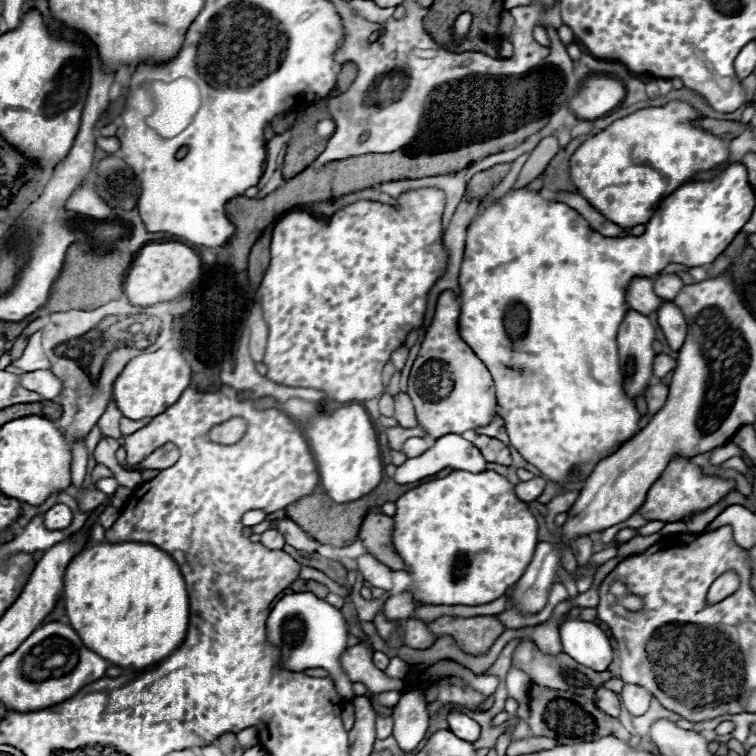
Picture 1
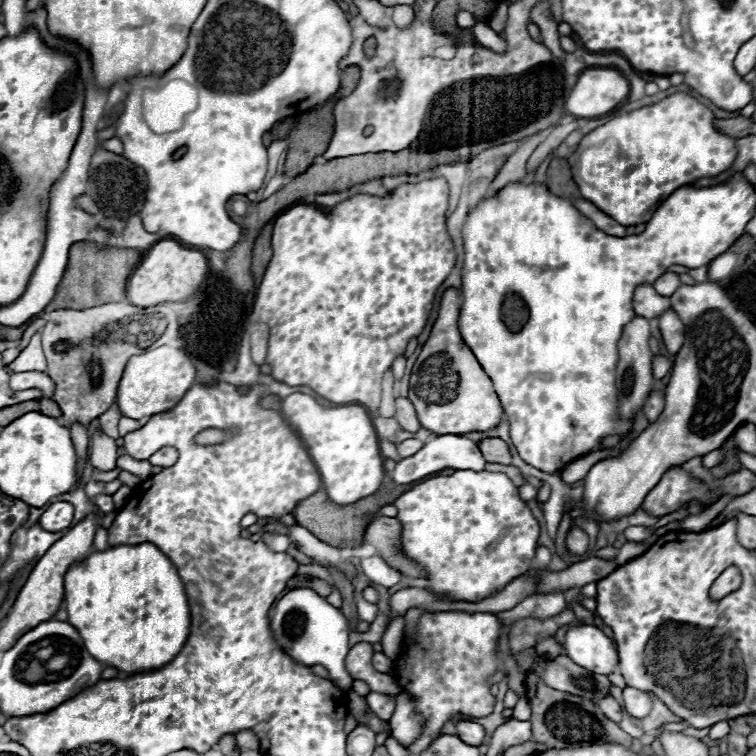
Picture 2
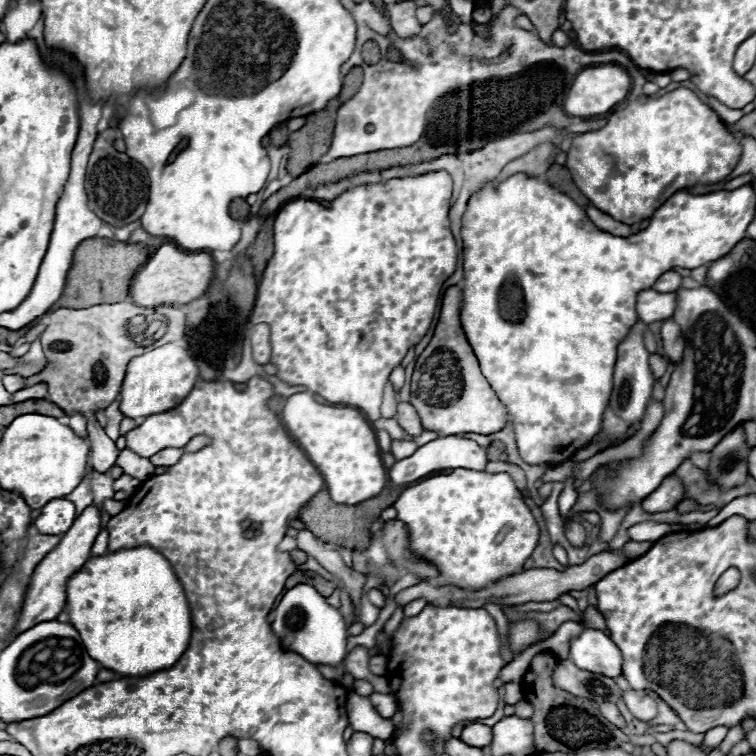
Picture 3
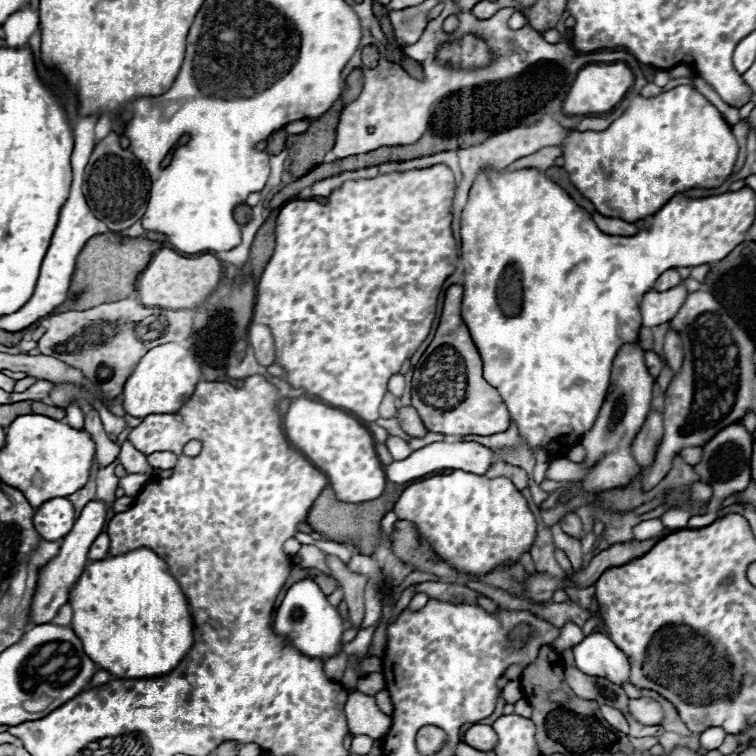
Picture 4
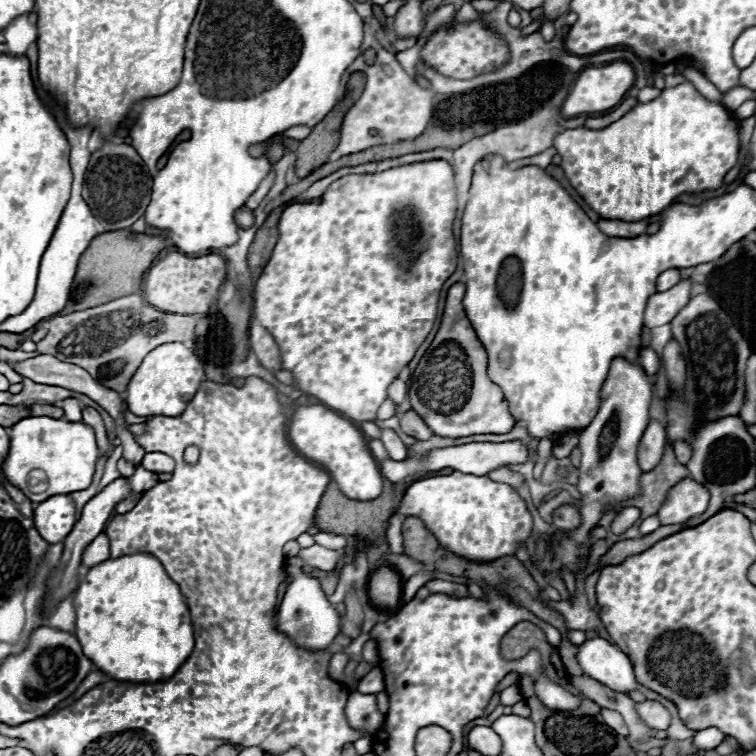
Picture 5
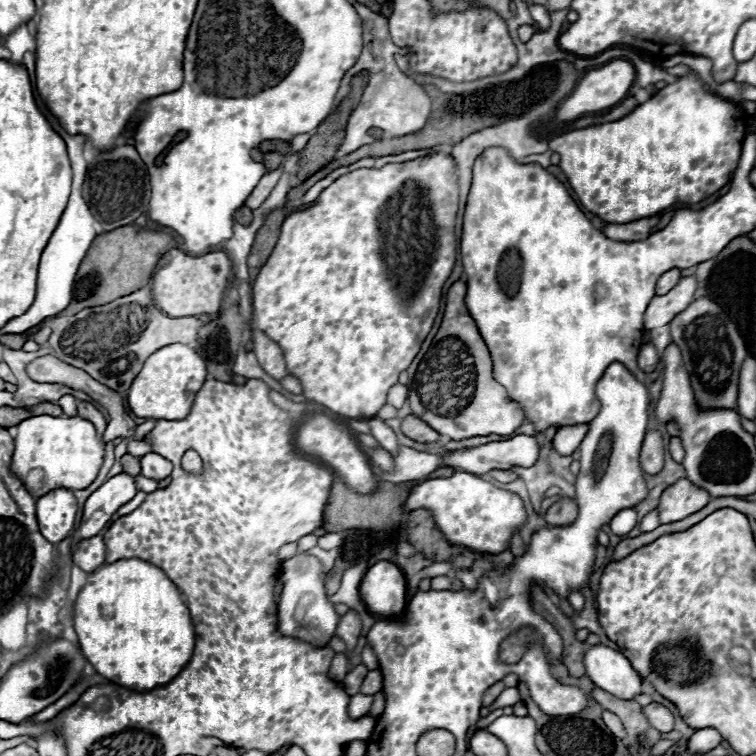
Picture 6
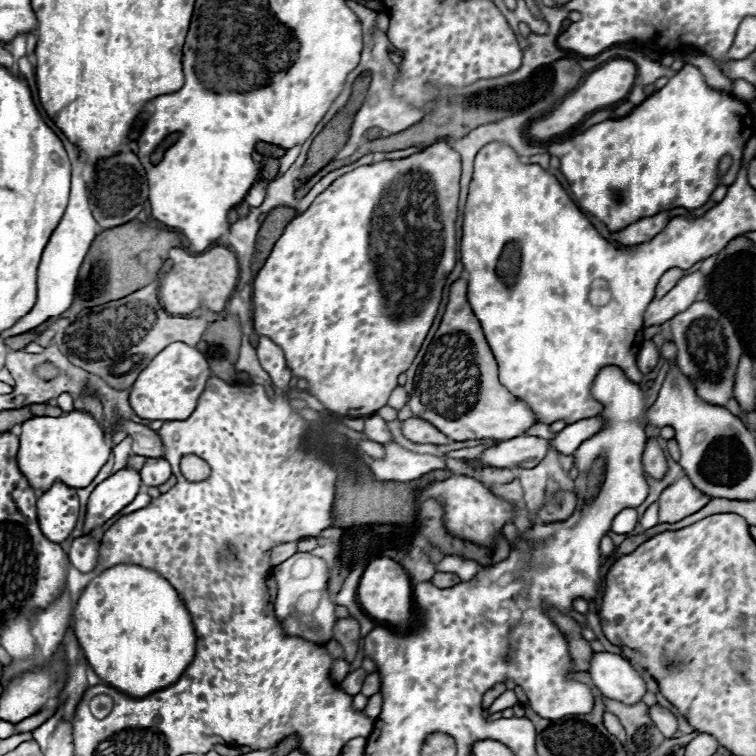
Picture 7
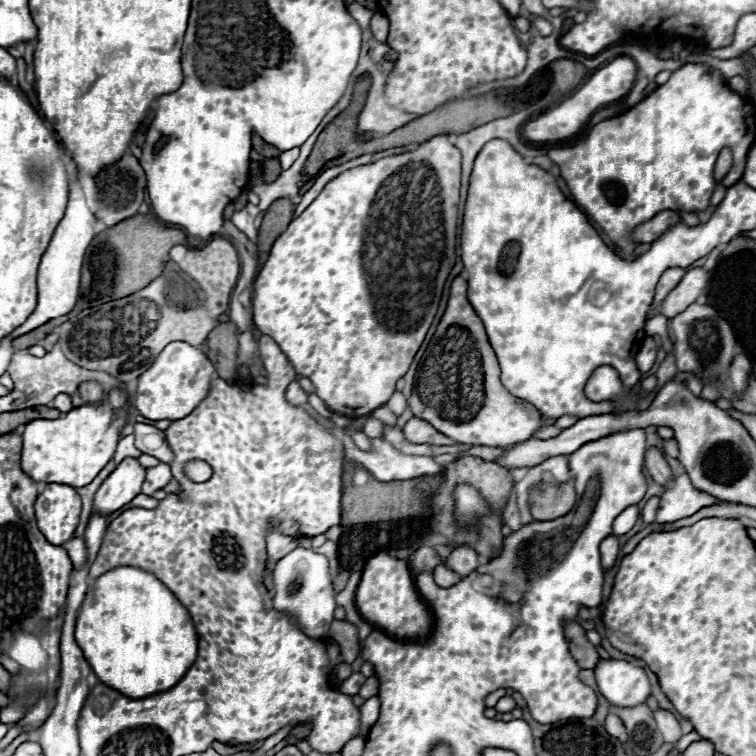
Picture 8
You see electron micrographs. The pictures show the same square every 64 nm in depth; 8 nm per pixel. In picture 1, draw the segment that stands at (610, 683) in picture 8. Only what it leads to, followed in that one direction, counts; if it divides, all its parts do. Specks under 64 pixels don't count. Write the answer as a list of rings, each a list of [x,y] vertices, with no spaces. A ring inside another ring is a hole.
[[[566,620],[560,626],[560,638],[564,652],[584,666],[604,672],[612,664],[614,652],[610,640],[596,624],[584,620]]]

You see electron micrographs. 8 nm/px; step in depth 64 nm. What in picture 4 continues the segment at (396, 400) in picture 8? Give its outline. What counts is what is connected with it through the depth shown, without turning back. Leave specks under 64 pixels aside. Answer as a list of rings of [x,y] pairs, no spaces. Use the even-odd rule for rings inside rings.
[[[402,374],[392,376],[392,380],[388,382],[388,392],[390,392],[394,398],[400,398],[400,396],[402,396],[402,392],[404,392],[404,376],[402,376]]]

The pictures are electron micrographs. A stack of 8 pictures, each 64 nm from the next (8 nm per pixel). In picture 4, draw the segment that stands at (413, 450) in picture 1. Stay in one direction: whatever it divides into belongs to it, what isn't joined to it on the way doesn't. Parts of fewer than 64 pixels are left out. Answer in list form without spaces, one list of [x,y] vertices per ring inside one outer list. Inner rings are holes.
[[[388,434],[386,446],[388,446],[388,450],[390,450],[390,454],[392,454],[394,460],[404,460],[404,458],[408,458],[408,456],[412,454],[408,442],[404,442],[404,440],[398,438],[398,436],[390,436],[390,434]]]

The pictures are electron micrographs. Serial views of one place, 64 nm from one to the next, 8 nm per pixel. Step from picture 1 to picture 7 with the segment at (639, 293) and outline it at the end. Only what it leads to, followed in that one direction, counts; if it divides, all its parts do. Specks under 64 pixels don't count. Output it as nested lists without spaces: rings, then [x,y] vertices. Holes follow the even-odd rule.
[[[698,270],[688,276],[684,276],[664,298],[652,300],[646,314],[644,314],[644,326],[662,324],[670,320],[672,316],[684,312],[690,304],[696,302],[696,294],[700,292],[707,282],[707,277]]]

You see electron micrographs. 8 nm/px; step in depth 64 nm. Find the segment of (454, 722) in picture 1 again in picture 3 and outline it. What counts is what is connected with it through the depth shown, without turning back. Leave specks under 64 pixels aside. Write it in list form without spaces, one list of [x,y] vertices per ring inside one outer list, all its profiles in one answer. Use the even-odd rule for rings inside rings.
[[[474,722],[474,724],[470,724],[470,726],[466,726],[466,728],[462,730],[460,740],[464,740],[466,744],[472,744],[474,748],[490,746],[490,744],[492,744],[492,728]]]

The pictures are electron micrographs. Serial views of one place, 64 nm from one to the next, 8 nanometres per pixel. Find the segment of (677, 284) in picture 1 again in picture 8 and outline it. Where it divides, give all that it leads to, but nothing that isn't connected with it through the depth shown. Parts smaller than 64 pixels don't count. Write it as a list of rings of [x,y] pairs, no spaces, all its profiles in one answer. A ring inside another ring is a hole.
[[[668,268],[668,270],[662,274],[662,278],[660,278],[658,286],[656,286],[654,306],[660,306],[660,304],[664,302],[664,298],[668,296],[668,292],[670,292],[672,288],[676,288],[676,284],[682,280],[684,272],[686,272],[684,268]]]

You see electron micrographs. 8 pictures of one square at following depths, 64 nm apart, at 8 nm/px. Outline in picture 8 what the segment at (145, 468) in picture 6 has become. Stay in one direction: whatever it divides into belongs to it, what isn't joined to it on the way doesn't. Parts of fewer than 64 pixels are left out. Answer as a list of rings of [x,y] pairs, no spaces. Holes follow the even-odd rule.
[[[160,464],[160,466],[148,468],[146,480],[144,480],[144,486],[142,486],[142,494],[152,496],[154,492],[162,490],[170,480],[172,480],[172,472],[170,472],[168,464]]]

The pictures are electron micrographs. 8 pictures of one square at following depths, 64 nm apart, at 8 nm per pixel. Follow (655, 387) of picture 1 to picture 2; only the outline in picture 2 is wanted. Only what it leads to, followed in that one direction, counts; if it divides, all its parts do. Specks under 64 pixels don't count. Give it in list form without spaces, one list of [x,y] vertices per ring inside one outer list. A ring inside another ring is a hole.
[[[650,392],[646,404],[644,404],[644,414],[648,418],[648,424],[654,424],[658,416],[664,410],[664,394],[662,392]]]

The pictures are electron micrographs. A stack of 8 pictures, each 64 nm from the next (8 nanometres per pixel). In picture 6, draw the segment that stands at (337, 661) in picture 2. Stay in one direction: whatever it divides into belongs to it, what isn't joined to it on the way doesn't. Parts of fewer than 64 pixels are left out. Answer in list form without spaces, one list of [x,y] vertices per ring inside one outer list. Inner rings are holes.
[[[296,554],[290,560],[284,560],[280,566],[280,584],[284,586],[278,600],[278,628],[284,636],[294,636],[298,640],[310,642],[318,648],[326,646],[336,630],[340,616],[334,610],[334,604],[328,600],[324,590],[324,570],[318,558],[310,554]]]

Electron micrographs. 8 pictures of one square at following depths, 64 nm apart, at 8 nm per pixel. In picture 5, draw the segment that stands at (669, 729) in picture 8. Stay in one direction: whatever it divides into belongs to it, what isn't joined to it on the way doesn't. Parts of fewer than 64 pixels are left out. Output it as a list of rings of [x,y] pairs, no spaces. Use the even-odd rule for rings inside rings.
[[[646,700],[646,702],[636,704],[636,710],[638,710],[640,718],[642,718],[650,728],[666,730],[666,728],[670,726],[670,712],[668,712],[660,702]]]

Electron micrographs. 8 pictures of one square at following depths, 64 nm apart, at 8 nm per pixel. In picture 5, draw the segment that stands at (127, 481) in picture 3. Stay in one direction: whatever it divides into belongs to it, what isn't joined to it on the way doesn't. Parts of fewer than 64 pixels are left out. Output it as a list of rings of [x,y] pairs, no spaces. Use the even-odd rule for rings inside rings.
[[[138,468],[136,474],[132,478],[128,478],[128,480],[130,480],[132,492],[136,492],[136,494],[138,492],[146,492],[146,490],[150,490],[150,488],[154,488],[158,484],[158,476],[148,472],[148,470],[144,470],[144,468]]]

